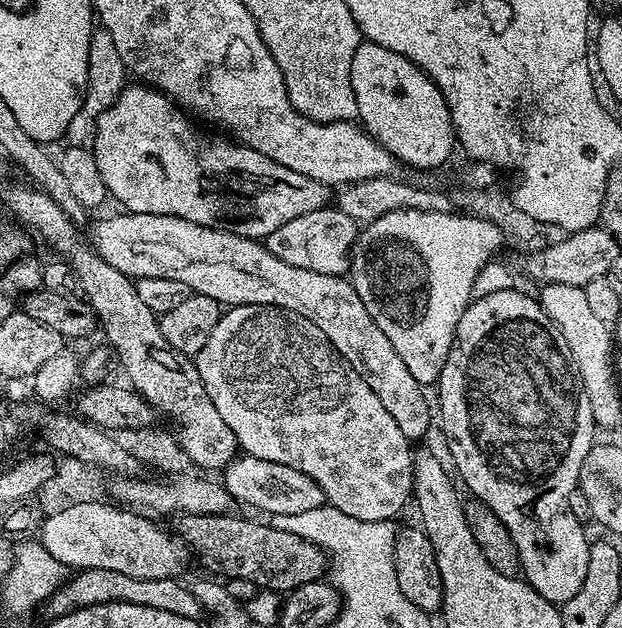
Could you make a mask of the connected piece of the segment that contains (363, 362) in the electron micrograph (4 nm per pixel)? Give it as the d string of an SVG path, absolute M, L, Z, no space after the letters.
M120 211L117 217L108 217L93 227L90 244L110 267L118 267L127 277L178 279L178 283L186 283L193 293L210 295L210 299L224 307L273 305L302 315L302 319L310 319L310 323L330 339L338 355L345 357L350 367L362 375L366 387L382 399L382 407L394 415L398 431L402 431L409 442L416 443L427 431L428 424L431 421L433 424L433 410L432 413L428 410L428 401L424 398L425 386L410 375L382 327L378 327L370 311L366 311L366 303L358 299L358 291L354 291L351 280L343 276L318 275L318 271L306 271L306 267L290 267L290 263L282 263L278 255L270 255L259 240L190 223L190 219L178 219L174 215Z

